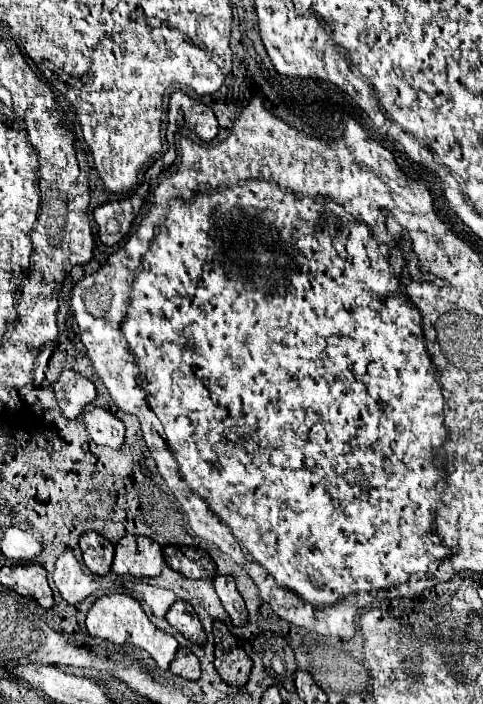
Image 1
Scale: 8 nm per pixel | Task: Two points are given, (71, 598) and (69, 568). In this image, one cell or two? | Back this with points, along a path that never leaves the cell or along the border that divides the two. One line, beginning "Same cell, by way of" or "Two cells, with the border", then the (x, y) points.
Same cell, by way of (70, 583)

